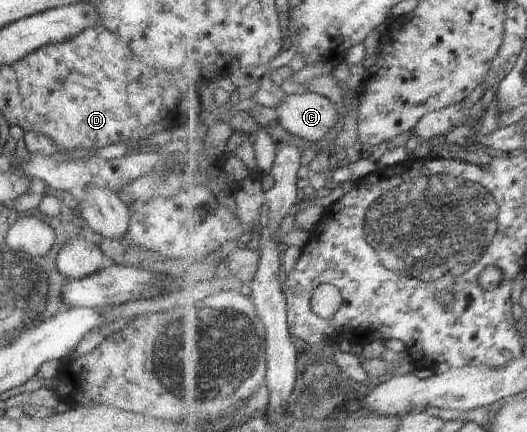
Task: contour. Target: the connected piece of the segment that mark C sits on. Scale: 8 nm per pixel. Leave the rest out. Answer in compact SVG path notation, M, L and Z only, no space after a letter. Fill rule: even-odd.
M320 93L286 95L276 107L281 126L302 140L319 142L338 126L339 108Z

